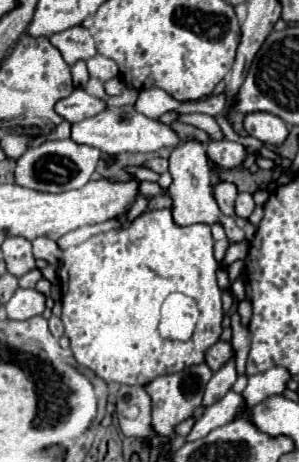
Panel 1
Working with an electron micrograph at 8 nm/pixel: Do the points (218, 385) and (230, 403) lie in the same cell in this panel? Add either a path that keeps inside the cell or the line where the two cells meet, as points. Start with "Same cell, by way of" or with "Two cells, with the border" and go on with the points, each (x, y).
Two cells, with the border (205, 410), (210, 405), (216, 403), (216, 401), (220, 401), (228, 391), (232, 390)

